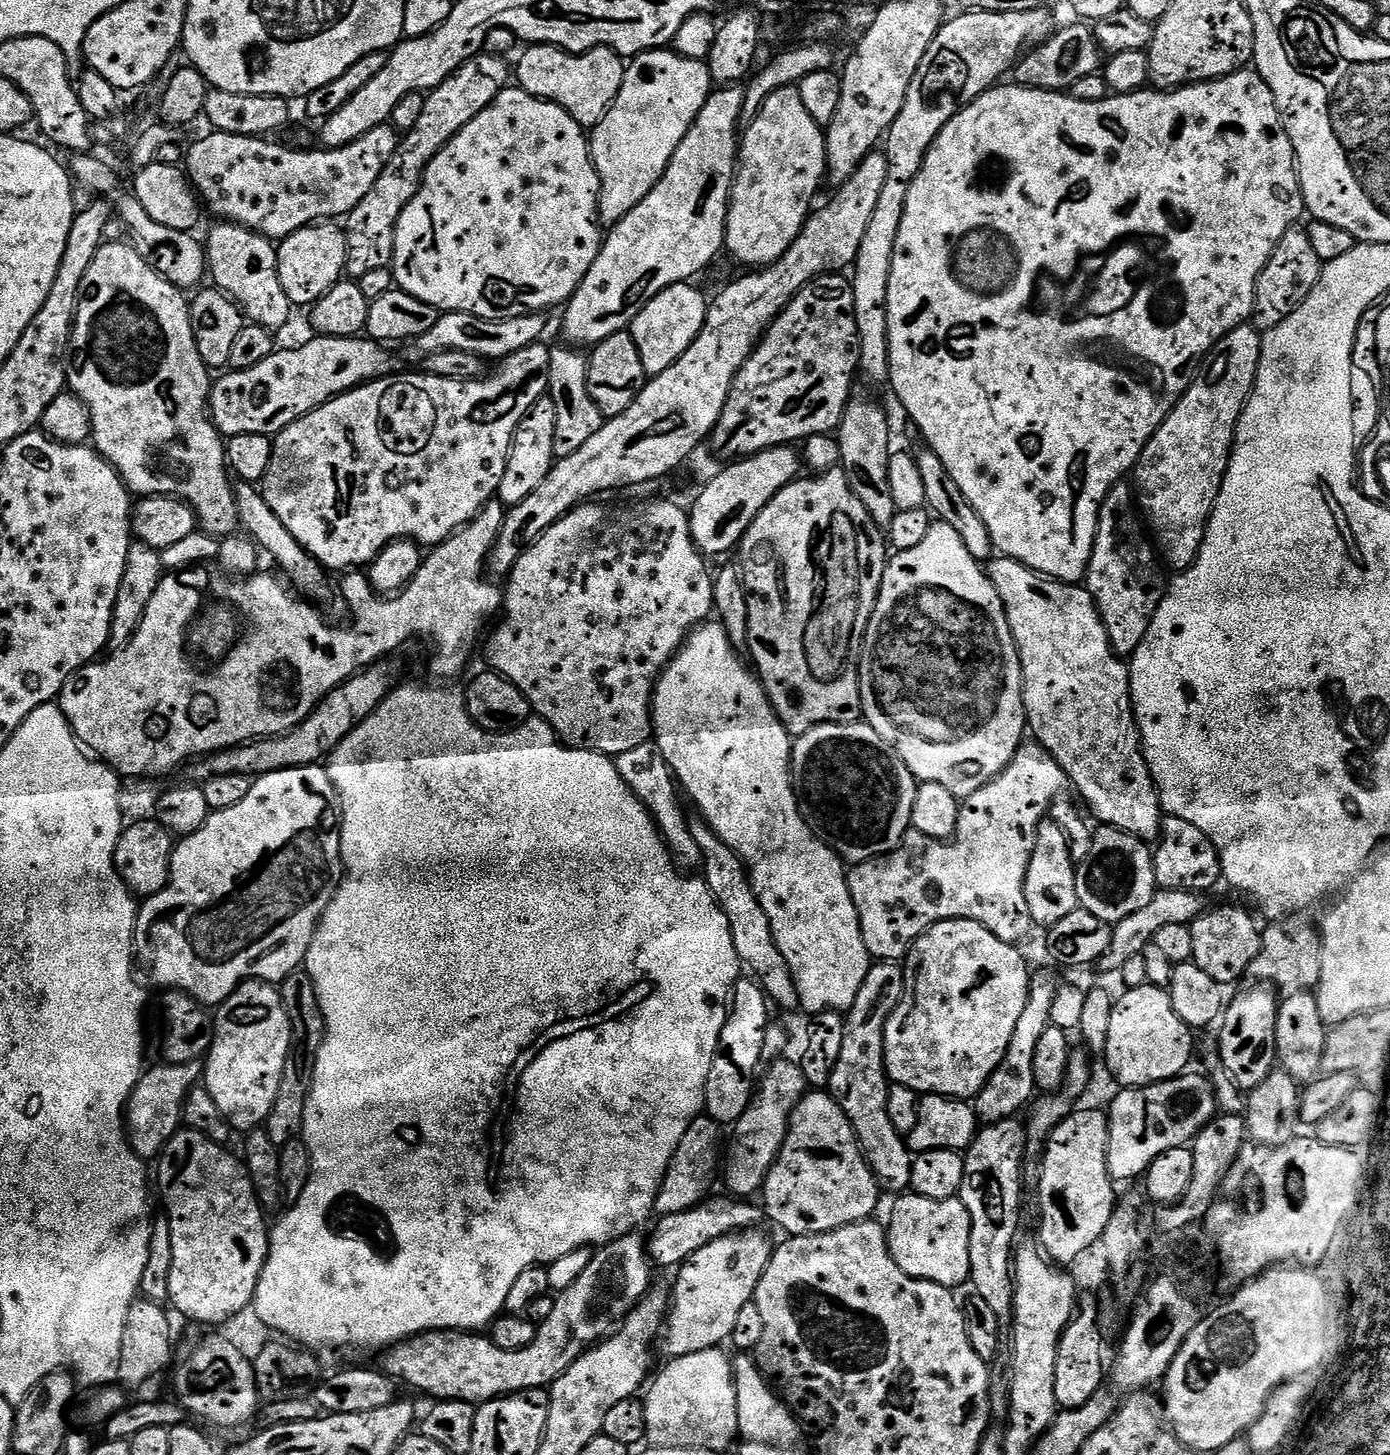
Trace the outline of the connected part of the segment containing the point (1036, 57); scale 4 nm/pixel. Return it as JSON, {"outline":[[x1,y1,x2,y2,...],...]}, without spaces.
{"outline":[[1076,22,1069,28,1053,31,1046,40,1029,47,1014,65,1015,83,1021,88,1046,90,1047,92,1064,92,1078,82,1078,78,1086,78,1086,74,1100,72,1102,68,1102,53,1096,35,1091,27,1084,22]]}

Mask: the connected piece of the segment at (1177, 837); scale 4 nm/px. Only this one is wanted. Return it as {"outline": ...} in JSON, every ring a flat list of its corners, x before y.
{"outline":[[1165,815,1160,822,1159,840,1160,845,1155,845,1152,858,1157,889,1166,892,1182,890,1205,894,1204,892,1210,891,1216,883,1221,883,1222,873,1218,850,1214,842,1210,842,1210,838,1206,838,1206,834,1198,830,1198,826,1185,822,1183,818,1177,816]]}

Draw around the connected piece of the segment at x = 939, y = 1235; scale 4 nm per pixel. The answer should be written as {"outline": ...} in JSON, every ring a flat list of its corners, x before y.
{"outline":[[904,1194,892,1208,892,1217,886,1220,888,1233,888,1245,894,1262,906,1274,910,1274,915,1280,929,1280,940,1284,944,1288,955,1289,956,1284,967,1281,970,1277,970,1214,966,1206,958,1198,955,1200,935,1200,934,1198,922,1198,915,1194]]}

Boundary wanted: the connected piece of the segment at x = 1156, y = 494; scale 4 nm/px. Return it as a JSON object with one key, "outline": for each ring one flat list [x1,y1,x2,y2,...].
{"outline":[[1245,322,1234,331,1227,332,1204,357,1196,375,1192,378,1188,391,1174,406,1174,410,1170,410,1162,426,1158,426,1158,430,1142,450,1140,461,1136,463,1134,491,1139,511,1151,535,1155,537,1154,544,1163,563,1169,569,1172,567,1173,573,1186,571,1198,558,1198,550,1204,541,1212,507,1218,498,1232,457,1232,443,1236,440,1236,424,1240,420,1240,415,1244,413,1244,407,1252,393,1261,354,1262,336,1251,323]]}

